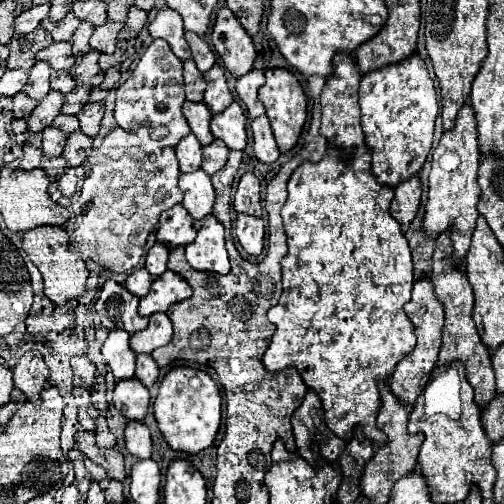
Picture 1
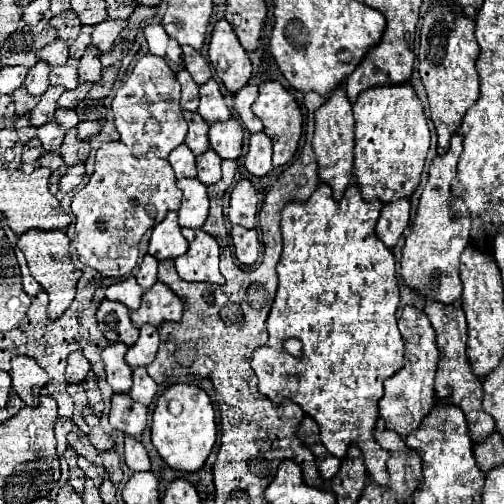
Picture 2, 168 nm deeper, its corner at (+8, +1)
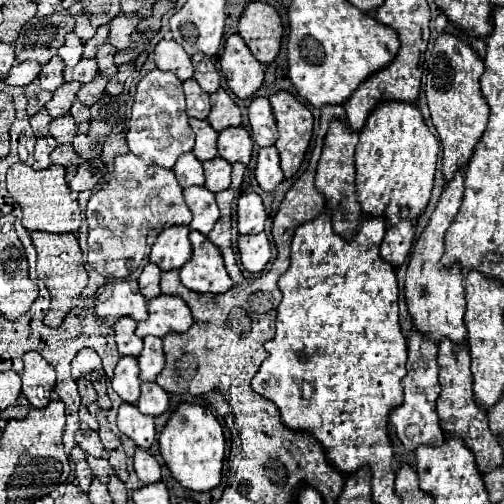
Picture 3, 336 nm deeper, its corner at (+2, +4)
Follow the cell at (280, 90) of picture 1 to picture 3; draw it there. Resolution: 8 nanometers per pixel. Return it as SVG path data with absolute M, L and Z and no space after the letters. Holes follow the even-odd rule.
M280 90L270 96L270 106L278 124L276 148L282 160L282 172L286 178L300 168L306 148L312 138L312 112L298 102L290 92Z

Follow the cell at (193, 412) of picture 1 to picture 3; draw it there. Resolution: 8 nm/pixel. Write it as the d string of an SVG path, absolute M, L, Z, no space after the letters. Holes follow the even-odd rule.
M182 402L172 414L158 438L160 454L172 476L190 490L210 490L220 484L224 460L224 432L218 418L206 412L202 404Z

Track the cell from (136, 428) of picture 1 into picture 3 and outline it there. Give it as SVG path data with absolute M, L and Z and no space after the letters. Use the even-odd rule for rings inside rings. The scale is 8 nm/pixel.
M136 448L136 454L134 454L134 470L136 470L138 478L144 484L150 484L150 482L158 482L160 480L160 464L144 448Z

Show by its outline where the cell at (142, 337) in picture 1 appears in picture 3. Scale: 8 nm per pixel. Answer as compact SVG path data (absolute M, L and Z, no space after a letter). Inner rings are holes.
M146 336L144 338L144 350L138 356L138 364L140 364L140 378L142 378L142 382L156 380L158 372L164 368L162 338L158 338L158 336Z

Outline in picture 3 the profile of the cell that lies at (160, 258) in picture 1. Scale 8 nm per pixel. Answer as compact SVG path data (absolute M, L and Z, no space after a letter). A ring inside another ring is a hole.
M148 262L144 266L144 270L142 270L140 278L138 278L138 284L140 284L140 292L146 298L154 298L154 296L160 294L160 274L162 274L162 270L156 264Z

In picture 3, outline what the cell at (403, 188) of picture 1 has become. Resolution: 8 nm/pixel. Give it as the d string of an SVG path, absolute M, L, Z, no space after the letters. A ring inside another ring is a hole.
M400 220L398 224L386 230L386 236L380 244L382 258L392 266L400 266L406 260L408 252L412 250L412 240L414 240L414 224L410 220Z

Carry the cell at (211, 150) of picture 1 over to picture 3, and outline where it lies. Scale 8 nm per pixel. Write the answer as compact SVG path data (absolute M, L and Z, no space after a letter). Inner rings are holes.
M216 156L212 160L206 160L204 162L204 176L206 176L206 184L204 186L210 192L226 190L230 186L230 172L232 172L230 162L222 160L220 156Z

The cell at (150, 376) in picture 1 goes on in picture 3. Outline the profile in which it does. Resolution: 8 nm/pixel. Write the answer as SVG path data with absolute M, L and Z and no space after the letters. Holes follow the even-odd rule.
M142 382L142 394L138 400L138 410L150 416L158 416L164 410L168 410L168 392L160 388L156 382Z

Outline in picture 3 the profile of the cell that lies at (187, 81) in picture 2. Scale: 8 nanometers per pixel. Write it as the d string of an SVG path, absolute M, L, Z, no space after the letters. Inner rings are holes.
M186 80L184 82L184 94L186 94L186 112L192 118L206 118L210 112L210 98L208 94L200 88L196 80Z

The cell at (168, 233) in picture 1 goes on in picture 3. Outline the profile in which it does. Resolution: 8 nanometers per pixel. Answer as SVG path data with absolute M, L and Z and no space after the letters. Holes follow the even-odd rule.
M170 226L162 230L152 246L150 262L158 264L160 270L182 268L192 256L192 244L188 234L190 234L188 226Z

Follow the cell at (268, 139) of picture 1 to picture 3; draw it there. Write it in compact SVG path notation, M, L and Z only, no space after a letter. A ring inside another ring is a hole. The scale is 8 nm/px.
M266 146L258 150L256 158L256 180L264 190L274 190L282 180L284 174L280 170L280 158L276 146Z

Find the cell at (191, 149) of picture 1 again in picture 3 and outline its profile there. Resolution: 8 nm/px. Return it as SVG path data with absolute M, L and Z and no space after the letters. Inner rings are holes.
M186 152L178 158L176 166L174 166L174 174L176 174L176 180L182 188L188 188L188 186L202 186L204 184L204 174L202 174L202 162L192 154L192 152Z

